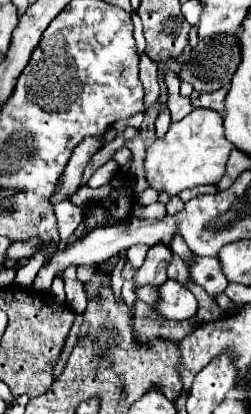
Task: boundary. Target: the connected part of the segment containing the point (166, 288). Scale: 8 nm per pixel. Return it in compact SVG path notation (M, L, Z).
M167 280L157 290L161 294L159 304L155 306L157 314L173 320L187 320L197 314L197 298L179 282Z

